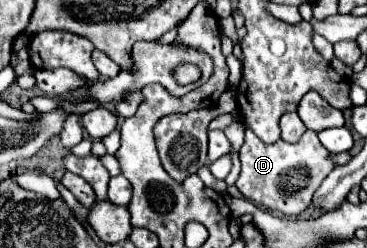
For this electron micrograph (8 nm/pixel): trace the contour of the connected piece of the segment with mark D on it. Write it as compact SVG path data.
M245 128L245 142L241 146L241 174L235 186L247 200L263 204L263 208L271 212L299 216L311 204L315 190L333 168L335 164L329 160L329 152L323 148L315 132L305 132L295 144L285 140L263 144L251 132L251 128Z

